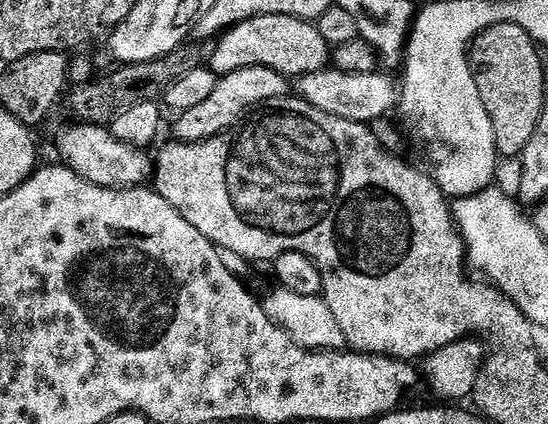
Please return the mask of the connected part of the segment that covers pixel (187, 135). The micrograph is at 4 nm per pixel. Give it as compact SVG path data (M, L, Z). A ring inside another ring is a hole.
M261 66L242 68L225 74L217 81L213 95L205 103L185 110L177 117L180 119L176 122L177 140L175 139L175 141L180 144L205 142L219 134L227 134L253 108L259 108L265 102L289 97L288 86L290 86L289 79L285 78L283 74Z

